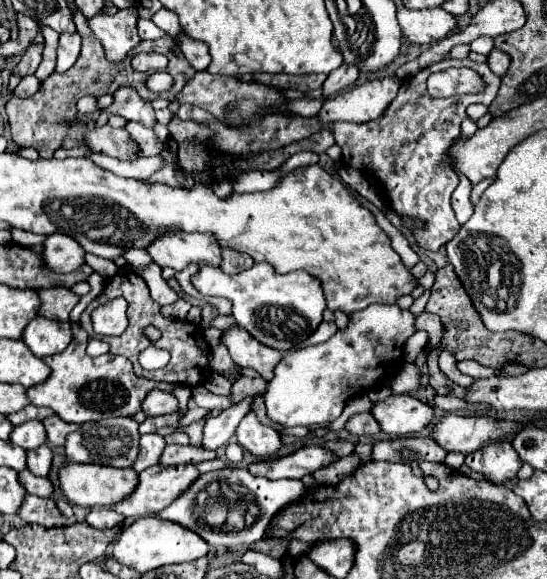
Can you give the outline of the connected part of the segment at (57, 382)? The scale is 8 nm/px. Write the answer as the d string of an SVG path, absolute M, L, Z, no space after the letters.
M93 272L86 280L91 286L87 295L83 295L73 309L71 309L71 331L75 339L71 345L61 351L59 355L51 355L45 359L45 363L51 367L51 375L47 381L29 387L27 397L33 405L37 407L51 407L57 417L61 417L67 423L87 423L87 421L97 421L105 417L129 417L137 411L141 411L141 401L151 389L161 389L161 391L173 391L177 385L171 383L157 383L149 379L141 379L133 373L131 361L127 357L115 357L111 353L101 355L101 357L89 357L85 353L87 347L87 333L79 325L79 315L85 311L85 307L101 293L105 280L97 272Z

